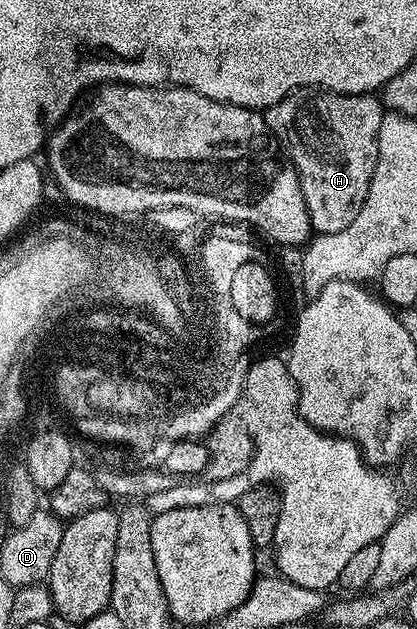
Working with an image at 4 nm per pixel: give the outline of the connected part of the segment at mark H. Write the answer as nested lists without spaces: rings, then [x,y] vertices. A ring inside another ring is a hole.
[[[297,89],[290,95],[284,95],[282,101],[278,101],[273,107],[267,108],[263,112],[264,122],[271,134],[280,138],[280,143],[284,146],[284,151],[288,154],[287,162],[296,171],[296,176],[300,178],[300,188],[302,189],[302,197],[306,201],[306,209],[308,216],[312,222],[313,232],[322,235],[337,235],[342,229],[346,229],[350,225],[350,221],[354,221],[354,217],[358,217],[358,213],[362,209],[362,205],[368,196],[370,189],[370,181],[374,173],[374,165],[376,164],[376,154],[378,153],[378,129],[380,122],[384,120],[385,108],[380,108],[380,103],[376,100],[375,94],[366,95],[341,95],[339,91],[330,91],[327,89]]]

